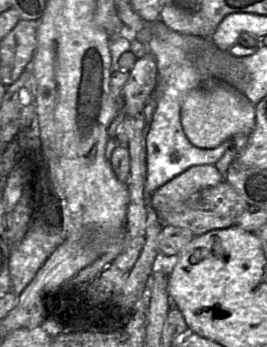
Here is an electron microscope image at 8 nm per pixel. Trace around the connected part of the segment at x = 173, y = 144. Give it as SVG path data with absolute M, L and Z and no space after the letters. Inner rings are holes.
M161 20L153 27L154 36L147 47L157 63L158 83L155 88L156 109L151 127L147 135L147 180L146 189L149 193L171 181L188 168L195 165L215 164L224 153L234 146L238 155L247 146L250 135L238 134L232 139L224 141L213 149L204 149L193 145L186 136L181 120L181 108L188 93L198 84L198 74L186 53L180 50L180 41L188 34L179 33L170 29Z

